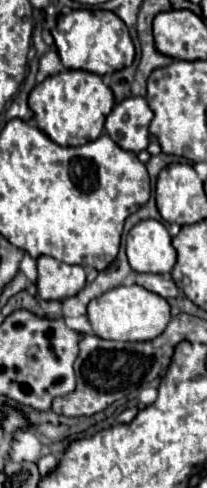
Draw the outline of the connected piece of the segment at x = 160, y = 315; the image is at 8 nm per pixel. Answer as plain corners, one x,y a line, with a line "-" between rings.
138,284
118,286
88,304
88,320
94,334
102,336
104,340
144,342
144,340
154,340
166,330
170,322
170,306
162,296
148,292

